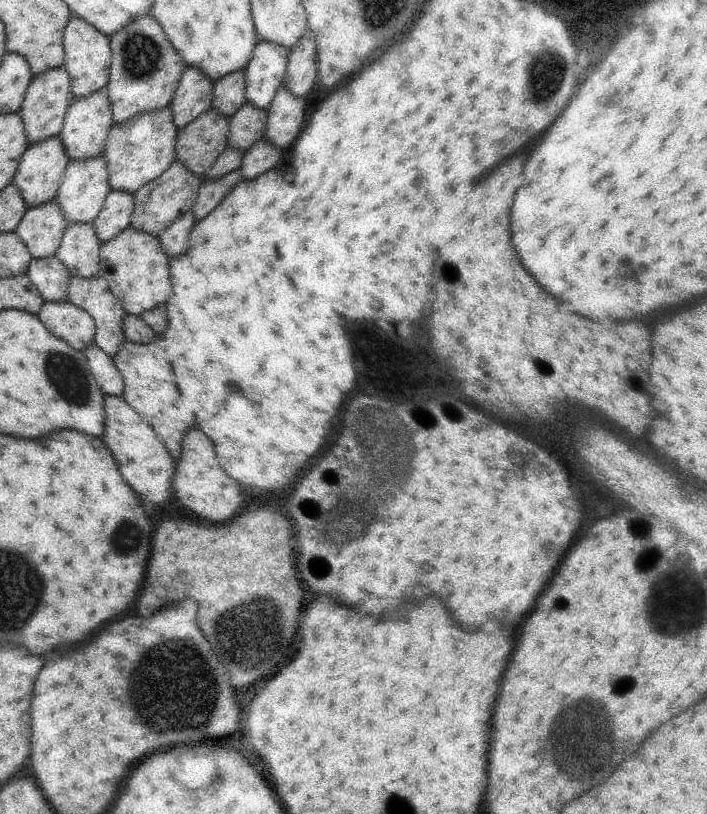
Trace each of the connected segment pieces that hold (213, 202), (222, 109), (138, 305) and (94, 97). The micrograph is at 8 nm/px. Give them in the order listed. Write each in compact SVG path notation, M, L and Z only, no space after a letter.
M240 169L232 170L230 174L216 178L216 180L208 180L202 176L202 184L196 202L192 206L191 211L196 220L203 219L208 216L215 208L226 198L226 194L234 189L234 186L242 179Z
M234 70L213 83L212 107L230 119L247 102L246 70Z
M128 226L110 242L100 244L99 257L97 275L108 282L127 314L140 315L146 310L164 306L172 296L169 256L160 246L159 237Z
M106 87L84 98L74 98L74 102L66 110L64 124L59 134L66 156L69 160L88 160L88 158L103 154L106 138L113 124L113 108Z

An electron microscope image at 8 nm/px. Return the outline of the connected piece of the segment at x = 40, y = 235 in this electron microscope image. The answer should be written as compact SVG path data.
M50 200L42 206L29 207L14 232L22 239L24 246L28 248L28 252L33 258L48 258L48 256L55 256L66 226L68 226L68 222L64 218L64 212L60 205L56 200Z

